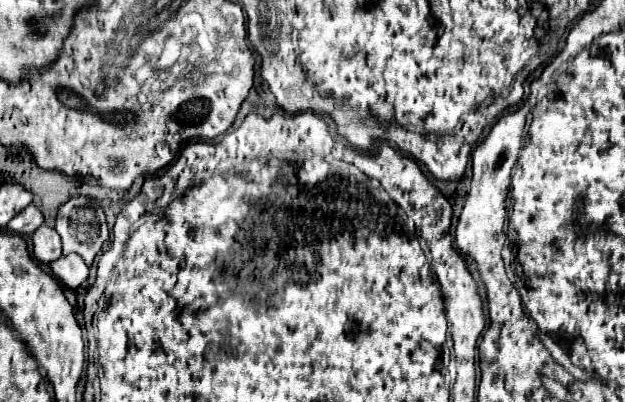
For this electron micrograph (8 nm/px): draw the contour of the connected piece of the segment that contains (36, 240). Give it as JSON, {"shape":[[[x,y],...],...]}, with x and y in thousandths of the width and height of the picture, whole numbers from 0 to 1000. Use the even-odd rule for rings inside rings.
{"shape":[[[75,557],[59,567],[59,577],[53,577],[53,637],[59,652],[69,657],[78,657],[98,637],[94,582]]]}

